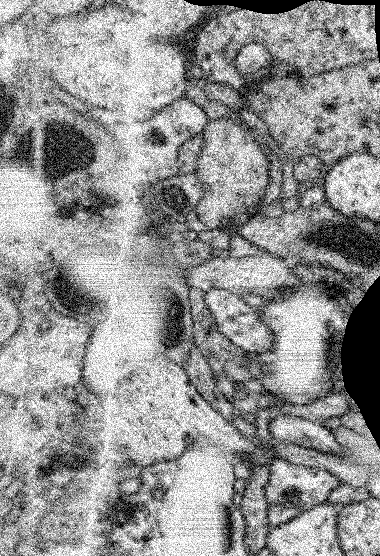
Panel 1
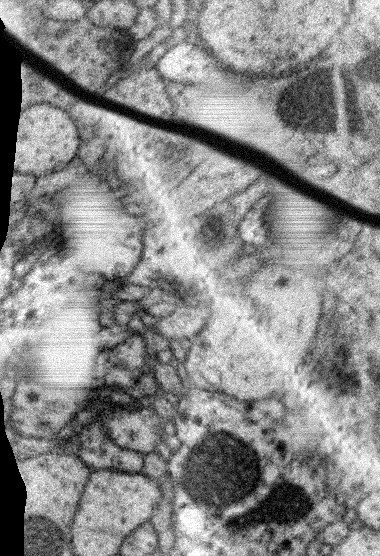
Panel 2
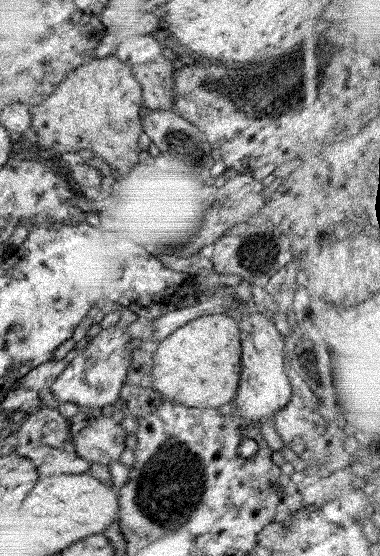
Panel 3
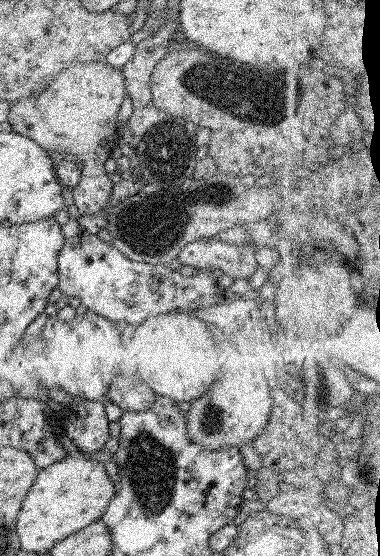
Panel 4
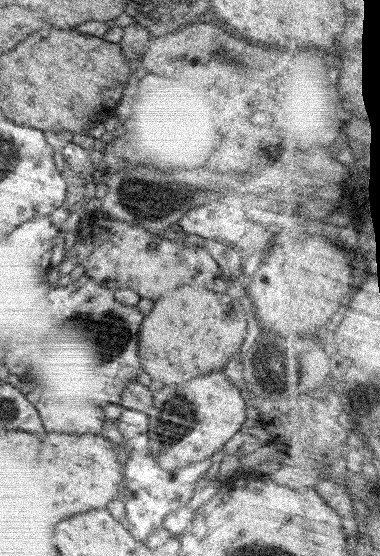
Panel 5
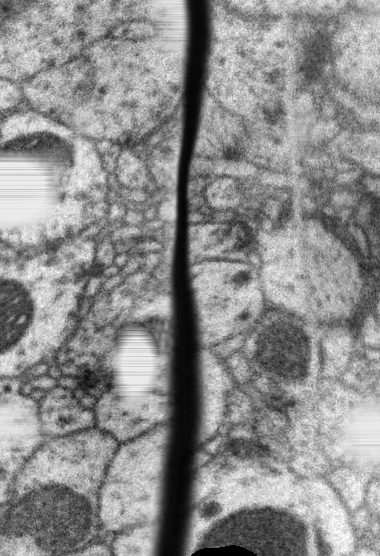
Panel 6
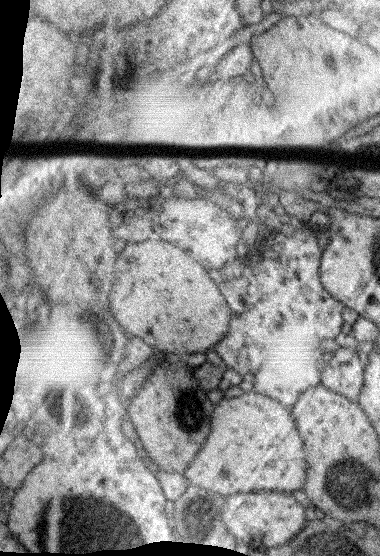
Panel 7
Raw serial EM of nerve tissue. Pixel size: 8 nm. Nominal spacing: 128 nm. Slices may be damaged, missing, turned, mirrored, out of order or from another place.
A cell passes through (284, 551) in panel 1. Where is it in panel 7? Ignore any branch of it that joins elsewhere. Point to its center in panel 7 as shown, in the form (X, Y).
(252, 445)

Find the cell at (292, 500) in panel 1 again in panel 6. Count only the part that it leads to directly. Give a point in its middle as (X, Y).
(124, 413)

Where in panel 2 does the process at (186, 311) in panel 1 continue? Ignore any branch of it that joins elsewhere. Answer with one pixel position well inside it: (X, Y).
(217, 231)

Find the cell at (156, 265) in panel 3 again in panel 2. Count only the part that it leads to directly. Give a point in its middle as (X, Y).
(169, 256)

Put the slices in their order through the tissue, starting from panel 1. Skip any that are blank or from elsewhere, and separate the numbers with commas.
1, 2, 3, 4, 5, 6, 7

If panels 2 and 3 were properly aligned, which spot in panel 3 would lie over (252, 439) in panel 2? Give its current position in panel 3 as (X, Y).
(203, 447)

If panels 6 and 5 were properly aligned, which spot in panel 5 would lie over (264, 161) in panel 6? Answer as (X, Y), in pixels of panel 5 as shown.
(252, 185)

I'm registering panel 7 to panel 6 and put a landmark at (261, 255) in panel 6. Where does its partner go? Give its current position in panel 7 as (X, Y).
(111, 233)

